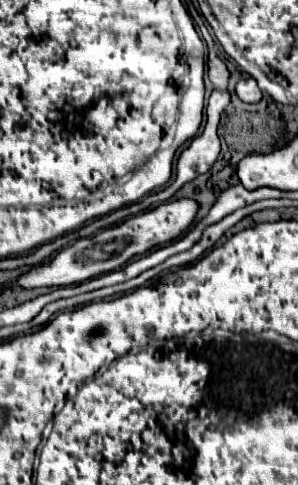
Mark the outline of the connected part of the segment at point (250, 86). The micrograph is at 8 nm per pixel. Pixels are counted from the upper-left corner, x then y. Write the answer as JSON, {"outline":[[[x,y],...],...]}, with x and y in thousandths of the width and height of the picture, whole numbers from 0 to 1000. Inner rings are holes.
{"outline":[[[849,161],[802,165],[795,177],[789,177],[789,190],[795,190],[802,206],[815,206],[815,210],[869,210],[876,198],[883,198],[869,177],[862,177],[862,169]]]}

